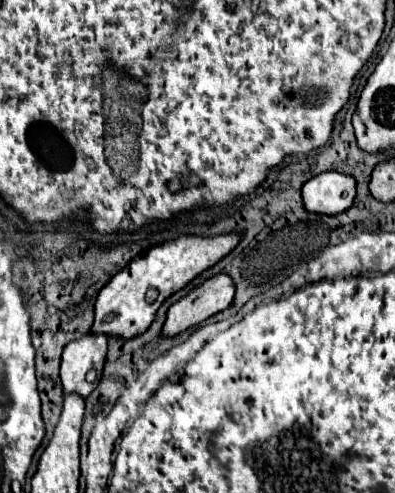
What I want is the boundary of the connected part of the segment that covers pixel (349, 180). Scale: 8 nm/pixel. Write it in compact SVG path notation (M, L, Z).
M326 171L302 187L302 199L312 213L340 213L346 211L356 197L356 179L346 173Z

